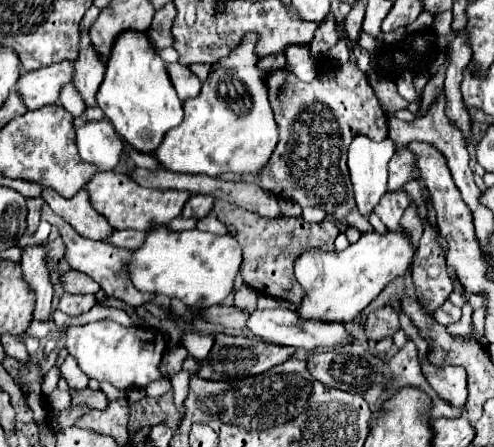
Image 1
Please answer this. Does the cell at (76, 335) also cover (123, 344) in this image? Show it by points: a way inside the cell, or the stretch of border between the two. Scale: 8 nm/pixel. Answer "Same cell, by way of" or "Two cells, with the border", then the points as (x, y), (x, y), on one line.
Same cell, by way of (90, 353), (112, 359)

